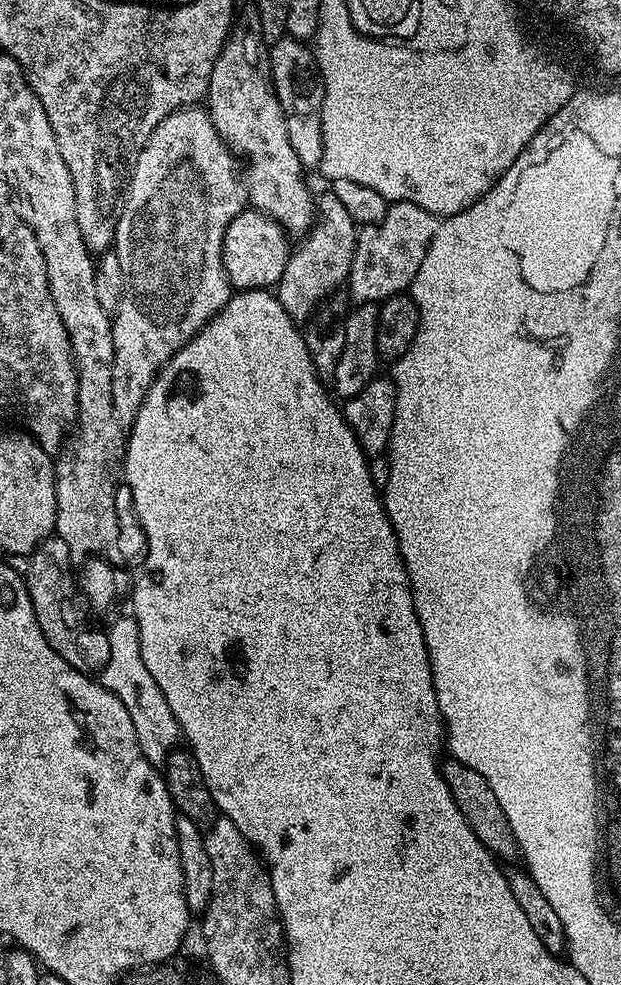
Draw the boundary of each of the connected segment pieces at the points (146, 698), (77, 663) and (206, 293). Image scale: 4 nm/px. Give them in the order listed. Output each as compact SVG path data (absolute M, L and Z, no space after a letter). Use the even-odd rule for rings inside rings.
M124 614L113 622L108 636L106 632L106 652L107 648L108 661L98 673L98 679L106 690L110 690L110 694L114 694L114 698L122 702L122 706L126 706L126 714L130 714L134 722L134 734L138 734L138 742L142 746L142 754L146 754L151 764L162 766L168 761L170 753L177 751L179 744L176 743L181 743L182 733L170 710L170 702L166 702L162 690L158 690L158 682L154 682L150 670L146 670L146 662L142 662L138 626L134 617Z
M51 535L48 539L42 541L34 551L28 556L30 570L26 577L30 602L34 606L34 614L42 634L46 634L46 642L70 666L84 670L89 666L88 663L96 656L96 651L101 651L102 636L96 632L91 632L84 625L82 617L76 613L76 596L78 597L78 580L74 575L74 563L71 558L70 549L63 542L63 537ZM100 640L100 644L99 644Z
M193 106L180 108L177 112L171 112L169 116L162 118L162 122L158 122L158 126L150 134L146 146L138 154L135 164L130 169L126 195L120 206L120 217L116 220L116 243L114 245L114 251L118 254L118 262L122 262L124 293L118 310L112 316L114 410L120 423L125 426L131 425L133 418L138 414L154 378L160 373L160 369L163 368L167 360L178 350L182 350L182 346L186 346L186 342L193 340L208 325L208 321L213 320L220 313L222 306L226 306L226 302L234 294L233 286L222 266L222 238L226 234L226 226L230 226L230 222L234 222L237 214L245 211L246 208L246 188L241 177L240 180L236 177L236 164L238 165L237 157L225 146L224 140L218 134L218 130L214 128L214 122L209 118L207 111L203 107Z

